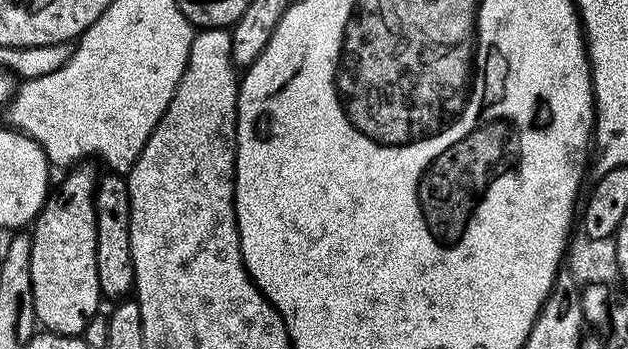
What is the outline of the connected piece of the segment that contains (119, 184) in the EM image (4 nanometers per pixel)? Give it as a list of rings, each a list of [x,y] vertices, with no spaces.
[[[108,173],[108,178],[100,177],[97,182],[95,208],[97,211],[97,280],[99,293],[104,299],[123,300],[134,291],[135,272],[133,252],[129,244],[129,196],[127,179],[118,173]]]

